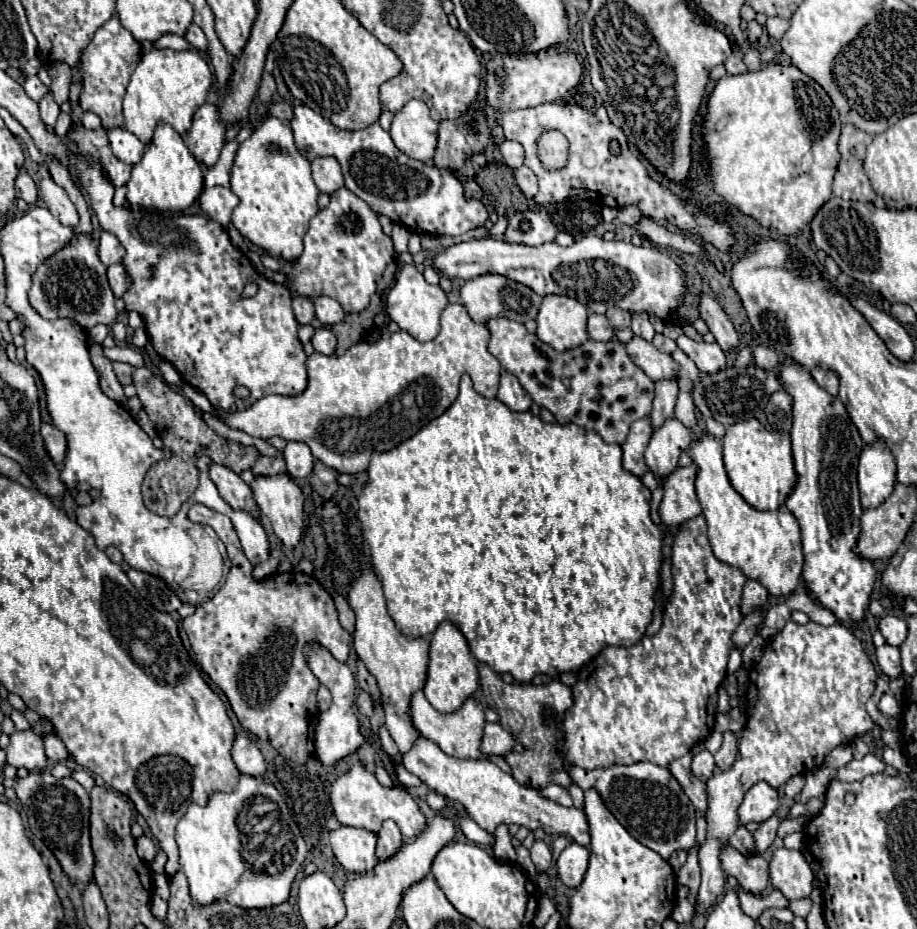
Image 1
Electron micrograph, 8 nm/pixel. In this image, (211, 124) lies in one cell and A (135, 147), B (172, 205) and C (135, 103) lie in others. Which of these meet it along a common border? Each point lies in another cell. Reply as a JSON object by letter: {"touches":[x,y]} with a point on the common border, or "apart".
{"A":"apart","B":{"touches":[193,154]},"C":{"touches":[192,119]}}

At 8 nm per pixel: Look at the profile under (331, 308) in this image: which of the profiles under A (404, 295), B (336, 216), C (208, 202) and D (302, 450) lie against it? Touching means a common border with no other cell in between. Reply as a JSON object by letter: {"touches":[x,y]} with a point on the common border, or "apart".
{"A":"apart","B":{"touches":[333,299]},"C":"apart","D":"apart"}

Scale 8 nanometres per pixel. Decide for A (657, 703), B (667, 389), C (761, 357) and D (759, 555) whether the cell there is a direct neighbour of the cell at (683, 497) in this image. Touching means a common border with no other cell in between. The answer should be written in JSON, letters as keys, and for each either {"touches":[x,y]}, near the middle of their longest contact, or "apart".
{"A":{"touches":[690,519]},"B":"apart","C":"apart","D":{"touches":[695,488]}}

